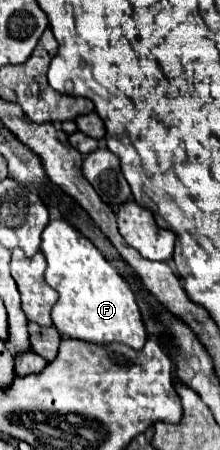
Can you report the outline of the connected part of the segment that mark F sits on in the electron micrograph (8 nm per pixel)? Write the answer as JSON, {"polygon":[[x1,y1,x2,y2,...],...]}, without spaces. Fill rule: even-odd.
{"polygon":[[50,221,42,233,42,247,46,255,46,283,58,291,58,301,52,307,52,321,60,335,104,345,124,343,132,349,142,349,148,333,128,281,114,269,112,263,100,255,96,245,86,239,68,221]]}

